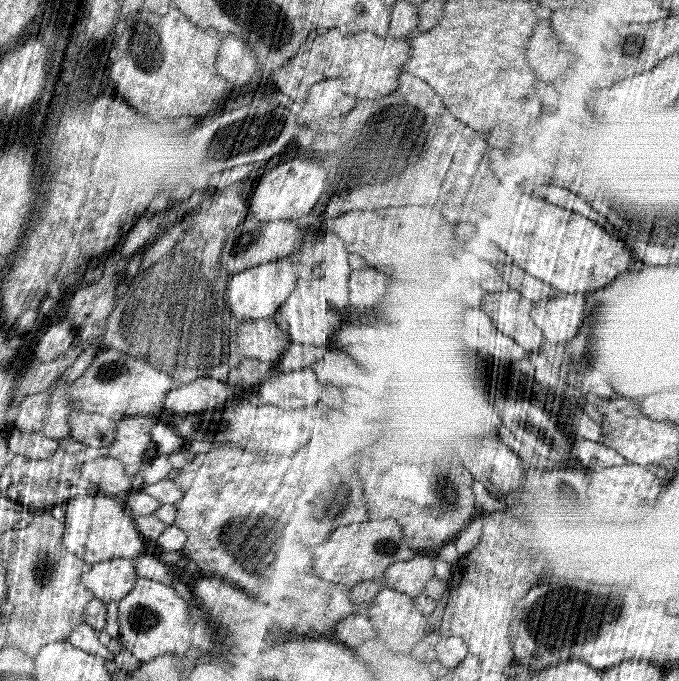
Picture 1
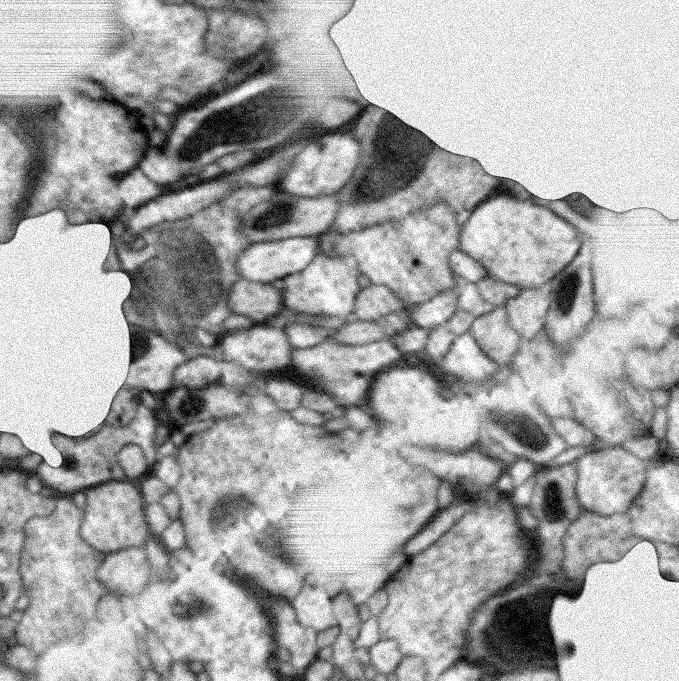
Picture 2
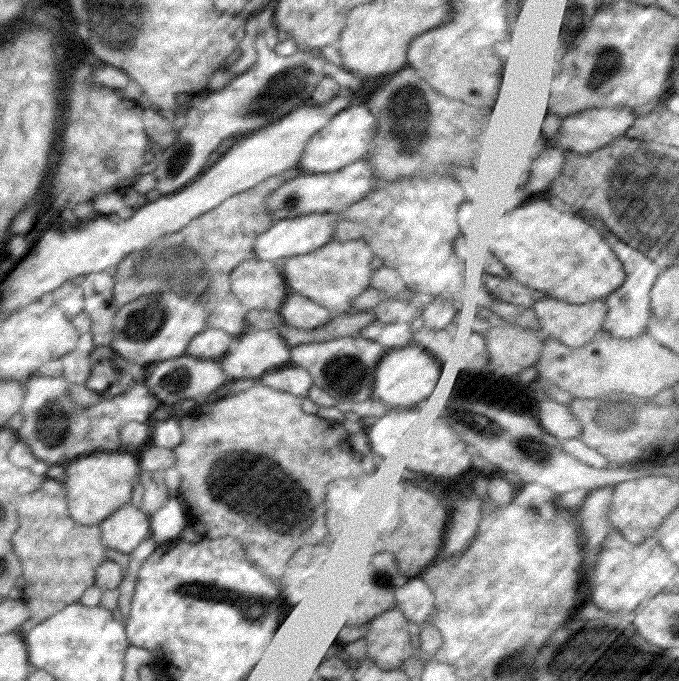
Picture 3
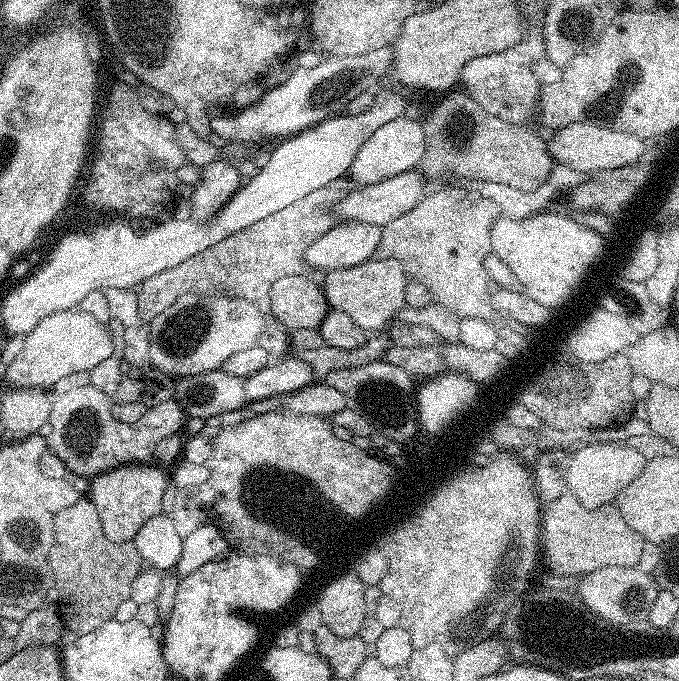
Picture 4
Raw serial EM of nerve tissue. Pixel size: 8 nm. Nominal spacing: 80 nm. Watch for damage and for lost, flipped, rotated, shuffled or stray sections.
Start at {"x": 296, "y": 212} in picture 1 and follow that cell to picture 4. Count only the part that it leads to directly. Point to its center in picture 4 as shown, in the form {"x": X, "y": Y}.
{"x": 400, "y": 145}

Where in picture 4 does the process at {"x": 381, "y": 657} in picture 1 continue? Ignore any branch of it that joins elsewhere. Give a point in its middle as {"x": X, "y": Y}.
{"x": 347, "y": 656}

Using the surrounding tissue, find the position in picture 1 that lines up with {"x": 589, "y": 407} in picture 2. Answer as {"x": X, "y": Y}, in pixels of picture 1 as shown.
{"x": 611, "y": 430}

